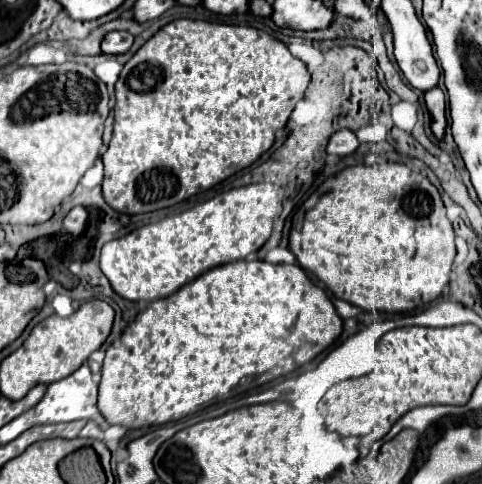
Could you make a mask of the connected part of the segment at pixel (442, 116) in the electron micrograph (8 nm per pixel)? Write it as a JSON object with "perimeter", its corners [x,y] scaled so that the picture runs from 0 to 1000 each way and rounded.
{"perimeter":[[[896,180],[880,188],[880,209],[896,242],[896,271],[909,287],[917,287],[925,267],[925,200],[913,180]]]}

